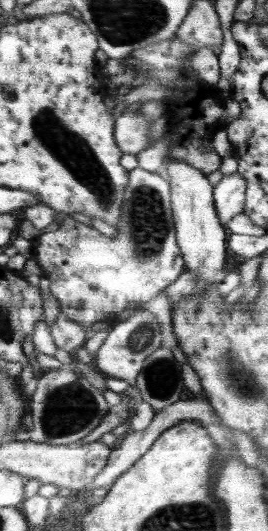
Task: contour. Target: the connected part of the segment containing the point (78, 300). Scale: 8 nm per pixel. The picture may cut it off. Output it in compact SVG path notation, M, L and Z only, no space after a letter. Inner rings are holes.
M136 167L130 170L124 197L124 211L114 237L106 236L106 232L100 232L98 228L80 223L69 216L57 223L54 231L43 233L34 241L34 254L40 258L42 276L50 280L50 292L60 303L60 313L70 321L81 324L86 330L92 329L94 323L112 314L120 314L128 302L148 302L162 288L176 282L184 272L184 254L178 247L176 222L173 220L173 212L170 212L168 182L156 172Z

